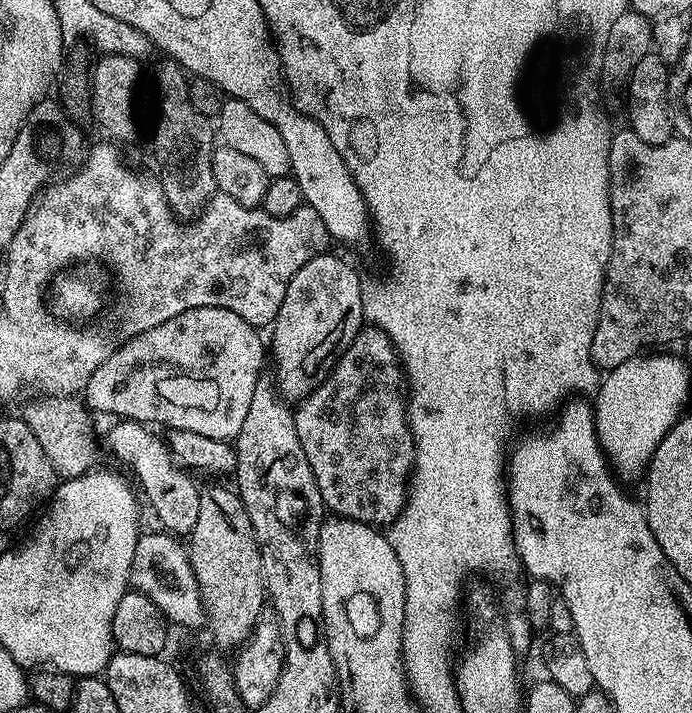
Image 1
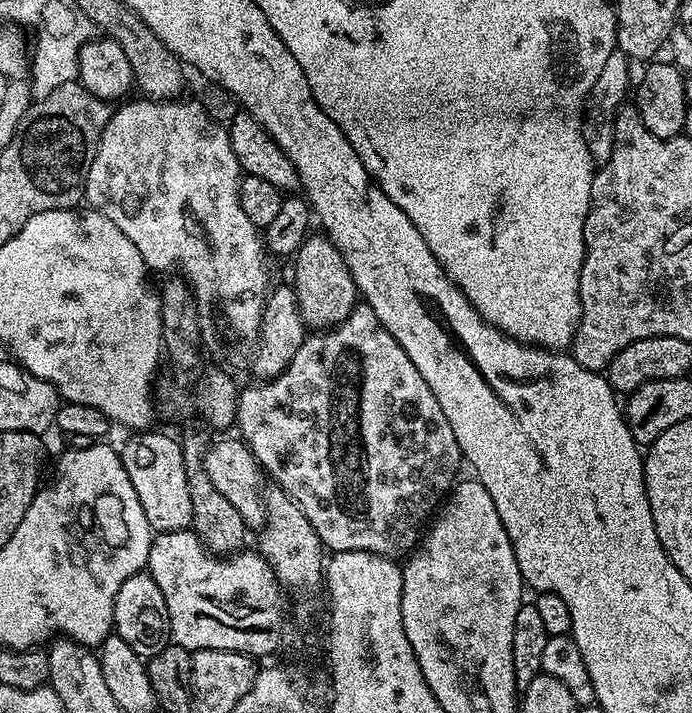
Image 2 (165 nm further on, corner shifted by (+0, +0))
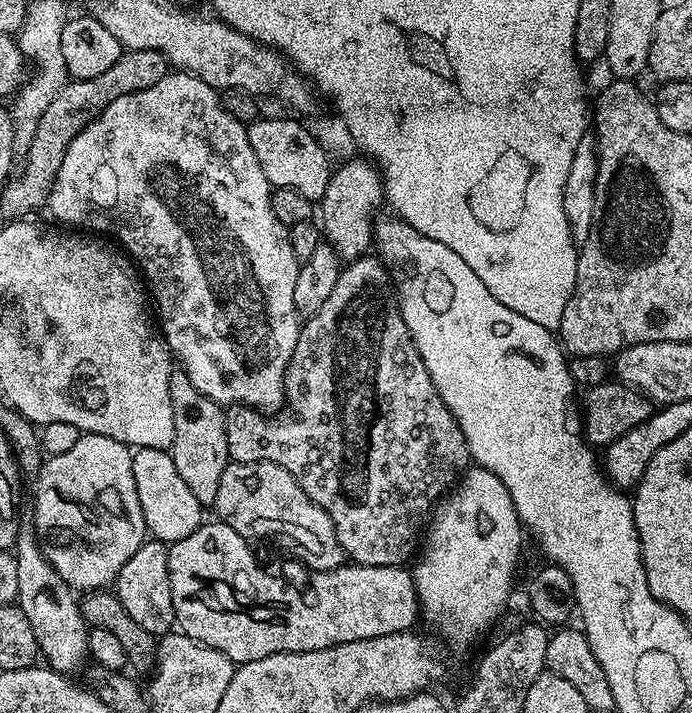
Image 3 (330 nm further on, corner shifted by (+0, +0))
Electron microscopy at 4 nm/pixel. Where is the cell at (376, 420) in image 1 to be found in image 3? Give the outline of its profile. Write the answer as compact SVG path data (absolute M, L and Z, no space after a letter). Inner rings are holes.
M365 254L357 260L345 263L340 269L338 283L330 290L326 302L319 308L318 314L307 317L303 321L298 342L294 346L294 354L290 358L288 368L284 372L284 402L272 415L261 414L257 409L246 404L233 404L225 411L226 442L228 455L235 462L274 462L290 474L306 490L306 494L326 514L330 514L330 522L334 522L334 530L338 534L338 542L342 546L345 557L353 564L366 566L400 566L408 555L413 555L422 532L422 525L431 513L434 505L459 481L462 473L469 467L470 457L466 438L458 426L458 422L450 414L450 410L442 402L438 390L434 390L434 382L430 382L430 374L426 374L426 366L418 354L412 341L410 330L406 330L406 322L402 322L400 305L396 303L394 289L387 268L375 255Z

